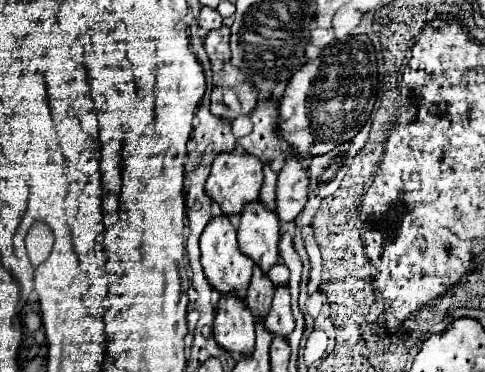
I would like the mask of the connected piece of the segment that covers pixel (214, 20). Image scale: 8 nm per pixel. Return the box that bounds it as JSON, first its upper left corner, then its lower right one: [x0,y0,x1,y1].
[197,6,223,30]

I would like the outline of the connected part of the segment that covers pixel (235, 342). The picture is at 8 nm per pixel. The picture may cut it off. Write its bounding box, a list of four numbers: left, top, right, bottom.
[213,294,255,354]

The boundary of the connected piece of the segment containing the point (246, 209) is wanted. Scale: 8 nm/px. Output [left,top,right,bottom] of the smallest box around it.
[237,200,279,274]

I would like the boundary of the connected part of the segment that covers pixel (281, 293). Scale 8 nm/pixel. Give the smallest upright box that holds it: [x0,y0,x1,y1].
[265,284,295,338]

